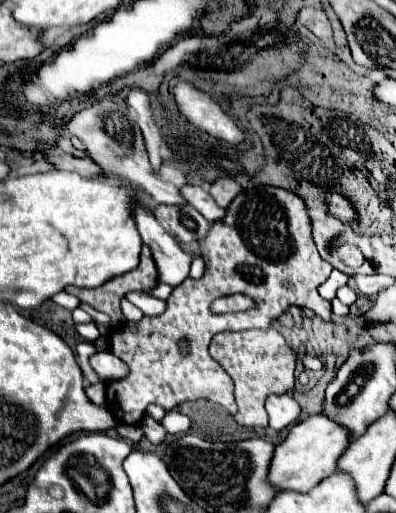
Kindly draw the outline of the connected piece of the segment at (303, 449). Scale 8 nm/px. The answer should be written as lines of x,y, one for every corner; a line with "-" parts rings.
315,414
309,416
303,422
297,422
283,444
275,448
275,456
271,460
271,474
269,482
279,486
281,490
297,490
297,492
309,492
313,486
317,486
323,478
331,476
337,470
339,456
347,450
351,434
345,426
331,420
327,414

